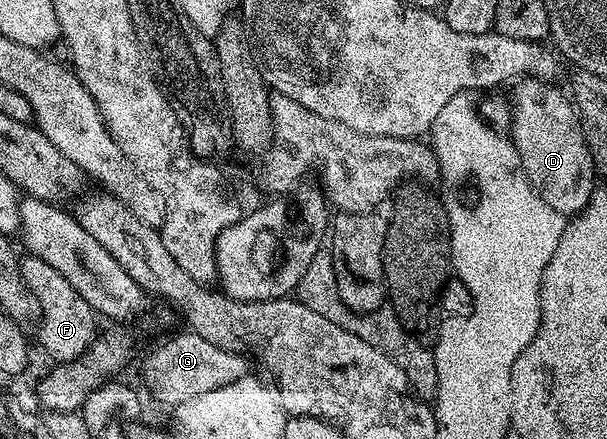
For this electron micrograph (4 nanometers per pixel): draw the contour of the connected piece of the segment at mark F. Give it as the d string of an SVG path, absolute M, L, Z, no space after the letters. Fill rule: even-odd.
M25 254L20 260L20 268L26 285L30 285L30 293L38 297L38 305L42 309L38 330L45 353L50 358L56 359L52 361L57 364L74 361L90 346L98 334L97 312L93 311L91 305L80 296L78 289L74 289L74 285L70 285L70 281L66 281L66 277L58 273L58 269L46 265L46 261L42 261L38 256Z

